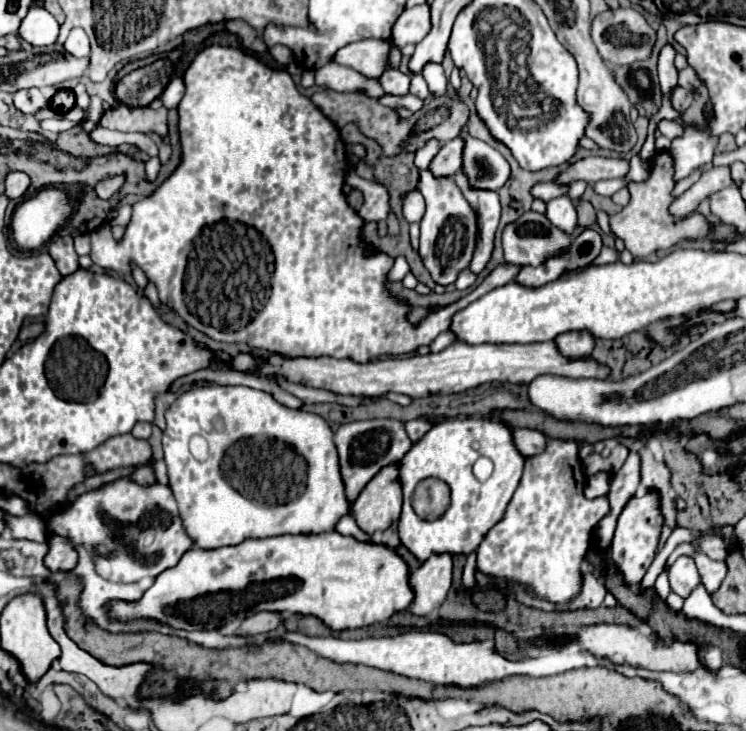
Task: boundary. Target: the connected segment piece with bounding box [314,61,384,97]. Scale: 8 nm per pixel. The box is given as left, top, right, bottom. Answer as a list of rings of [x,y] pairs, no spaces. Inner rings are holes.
[[[330,61],[330,65],[324,65],[322,69],[316,69],[314,79],[316,79],[318,87],[334,89],[338,93],[362,91],[362,93],[366,93],[370,97],[384,95],[384,89],[376,83],[376,79],[362,75],[356,69],[342,67],[342,65],[334,63],[334,61]]]

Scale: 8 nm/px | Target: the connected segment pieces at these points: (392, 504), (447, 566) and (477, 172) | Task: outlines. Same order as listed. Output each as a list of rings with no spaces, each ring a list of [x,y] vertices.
[[[388,465],[376,477],[372,477],[366,489],[362,489],[358,499],[352,503],[352,515],[364,533],[374,535],[376,531],[386,531],[394,521],[398,521],[400,507],[402,507],[402,485],[398,481],[398,467]]]
[[[432,555],[416,571],[410,573],[410,587],[414,589],[414,601],[410,603],[410,613],[426,617],[440,605],[448,591],[452,579],[452,557],[450,555]]]
[[[462,131],[460,137],[464,139],[462,167],[466,169],[466,177],[470,177],[470,185],[474,185],[474,189],[490,191],[504,187],[510,179],[510,165],[502,153],[480,139],[474,139],[466,131]]]

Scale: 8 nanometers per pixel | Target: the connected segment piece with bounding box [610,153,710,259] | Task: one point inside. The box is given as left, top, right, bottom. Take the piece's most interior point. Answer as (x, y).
(645, 225)

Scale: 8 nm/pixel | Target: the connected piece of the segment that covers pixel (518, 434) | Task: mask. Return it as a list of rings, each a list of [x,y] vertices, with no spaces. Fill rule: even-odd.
[[[512,429],[512,437],[514,437],[514,445],[516,445],[518,453],[522,453],[522,457],[538,455],[538,453],[542,453],[542,449],[546,445],[544,433],[538,433],[534,429]]]

